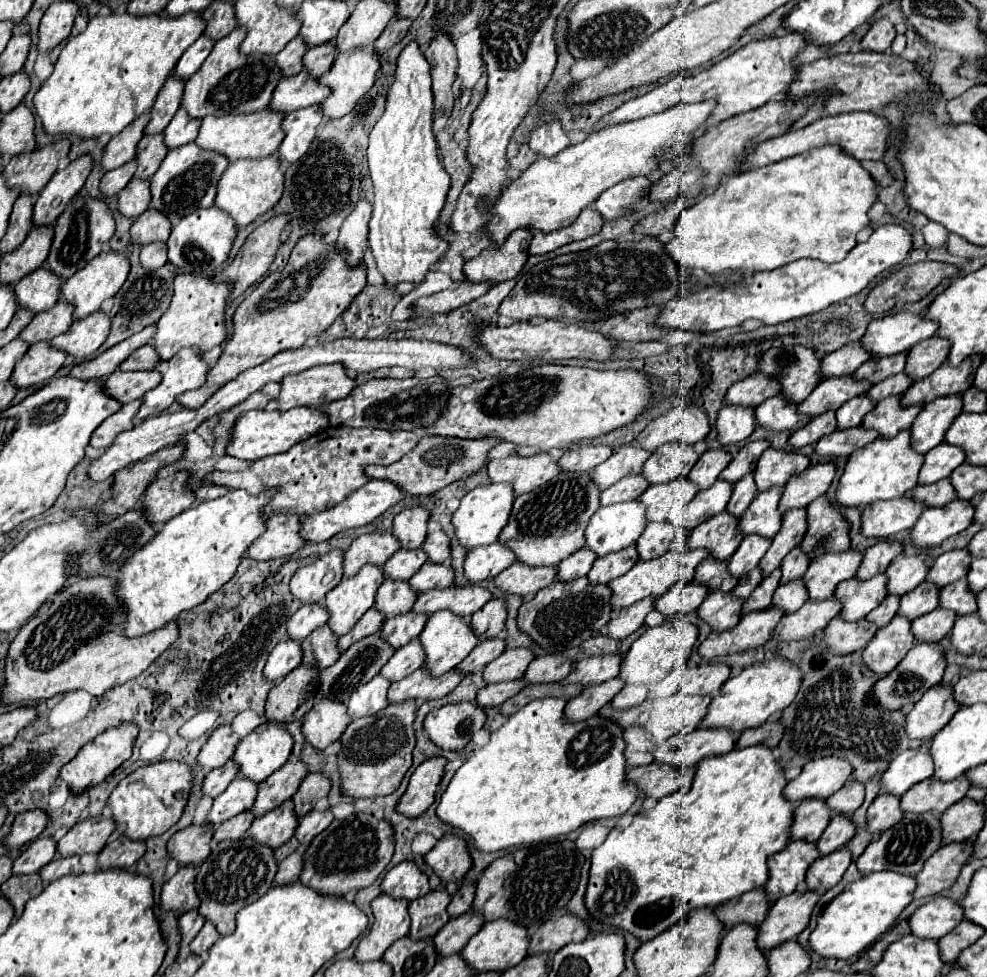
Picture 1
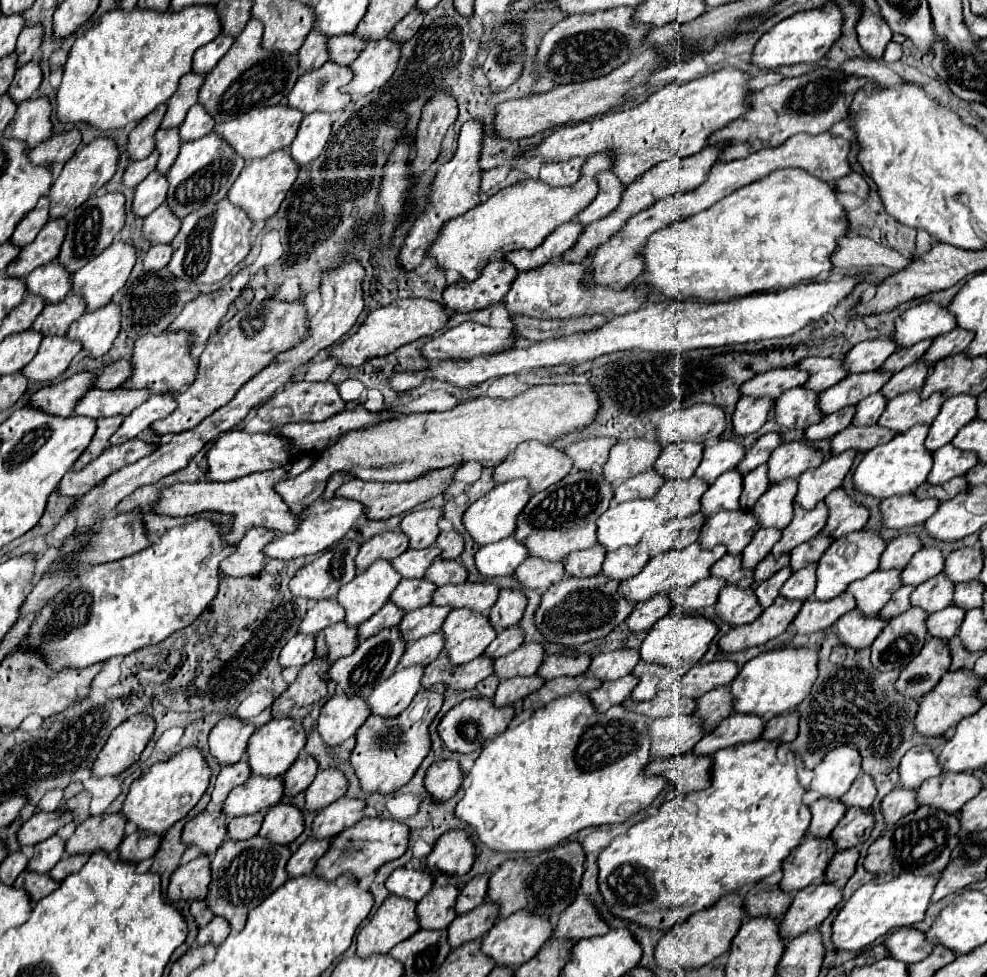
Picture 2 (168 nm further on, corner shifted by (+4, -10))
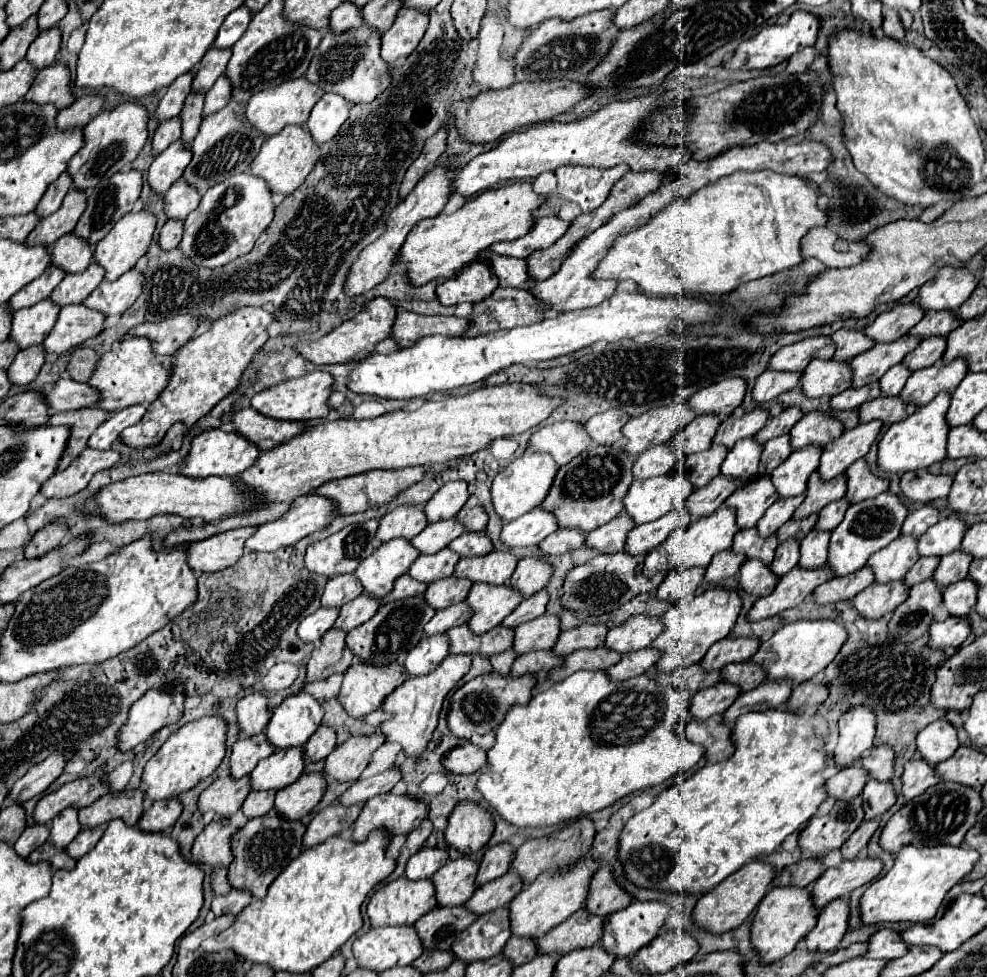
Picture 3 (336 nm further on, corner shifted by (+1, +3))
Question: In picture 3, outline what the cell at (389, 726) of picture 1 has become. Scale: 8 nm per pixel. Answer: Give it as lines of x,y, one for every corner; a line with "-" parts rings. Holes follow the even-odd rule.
447,655
435,671
427,673
427,675
419,675
419,677
411,677
407,679
401,687
397,687
383,703
383,711
391,711
395,717
385,721
379,731
387,737
387,741
397,741
401,743
403,751
409,757
417,757
421,751
425,751
435,727
437,727
437,717
439,711
443,707
443,699
447,697
447,693
459,683
459,679
471,669
471,655

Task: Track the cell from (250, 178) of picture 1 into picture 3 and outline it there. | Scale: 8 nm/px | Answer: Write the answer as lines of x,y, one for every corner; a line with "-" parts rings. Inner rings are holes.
287,125
287,127
283,127
283,131
269,135
265,139
265,143
263,143
259,155
255,157
255,161
251,163
249,171
263,177
275,195
289,195
297,187
303,185
305,177
313,171
317,161
319,161
319,145
313,141
311,133
307,133
307,127

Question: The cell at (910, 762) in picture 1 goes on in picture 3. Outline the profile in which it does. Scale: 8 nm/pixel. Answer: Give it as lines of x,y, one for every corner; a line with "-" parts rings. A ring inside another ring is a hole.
939,719
927,725
917,739
917,751
921,759
925,759
933,767
949,759
957,751
957,747
959,747
957,729
947,719

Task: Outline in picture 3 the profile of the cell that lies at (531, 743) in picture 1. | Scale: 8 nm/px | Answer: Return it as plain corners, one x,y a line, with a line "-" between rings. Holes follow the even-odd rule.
577,671
575,675
571,675
571,677
567,677
559,683
553,683
547,691
541,691
541,693
533,695
527,705
513,705
511,707
505,721
497,729
497,743
487,751
491,771
483,773
479,777
477,787
483,793
483,797
491,803
491,807
495,807
497,813
505,821
509,821
517,827
549,827
549,825
555,825
555,823
561,823
561,821
569,821
569,819
577,819
581,815
595,813
599,809
605,809
605,807
613,805
615,801
619,801
621,797
625,797
633,791
641,791
641,789
663,783
671,775
693,767
703,757
705,749
701,745
687,741
685,737
681,737
675,731
675,727
685,723
687,713
689,713
689,705
691,705
691,695
683,687
663,687
655,679
649,679
647,675
637,675
637,677
631,677
631,679
625,679
625,681
611,681
607,671

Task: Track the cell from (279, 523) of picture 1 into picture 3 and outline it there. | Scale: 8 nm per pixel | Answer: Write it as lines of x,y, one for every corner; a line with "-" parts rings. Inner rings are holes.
255,527
231,529
191,543
187,547
187,565
199,573
213,573
235,565
245,551
243,545
251,531
255,531

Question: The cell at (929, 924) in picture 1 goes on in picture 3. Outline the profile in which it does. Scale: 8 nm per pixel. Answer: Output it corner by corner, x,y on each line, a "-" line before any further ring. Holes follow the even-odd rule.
879,929
877,933
871,935
867,953
865,953
863,957
867,957
867,959
885,959
885,961
891,961
891,959
903,957
905,953
907,953
907,945
899,939
899,933
897,933
897,931

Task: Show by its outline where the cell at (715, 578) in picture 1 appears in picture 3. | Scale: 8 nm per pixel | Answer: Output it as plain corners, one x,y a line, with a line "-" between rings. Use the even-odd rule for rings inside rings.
749,527
749,529
741,529
735,535
733,541
733,551
743,553
751,559
763,559
763,563
771,563
775,549
777,549
777,535
769,535
769,537
761,537
757,533
757,527

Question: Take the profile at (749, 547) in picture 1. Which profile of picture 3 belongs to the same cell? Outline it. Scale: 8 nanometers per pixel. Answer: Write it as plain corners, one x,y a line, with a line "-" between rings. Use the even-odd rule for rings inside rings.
799,495
799,497
787,497
787,499
777,499
769,511
759,519
757,523
757,529
761,535
773,535
785,521
789,521
793,517
793,511
801,505
805,495

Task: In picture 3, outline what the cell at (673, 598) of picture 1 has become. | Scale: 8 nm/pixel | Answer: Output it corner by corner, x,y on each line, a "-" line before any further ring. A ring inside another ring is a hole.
731,549
719,551
719,553
713,557
711,565
707,567
705,581
709,581
709,583
719,583
721,579
727,579
727,577
735,575
735,573
739,571
739,567
743,565
743,561
745,561
745,555
741,555
741,553
735,553
735,551
731,551

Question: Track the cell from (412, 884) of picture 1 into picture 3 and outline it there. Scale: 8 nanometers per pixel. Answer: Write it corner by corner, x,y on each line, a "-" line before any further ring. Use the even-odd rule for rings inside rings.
425,847
419,853
415,853
405,869
405,877
409,879
427,879
431,877
437,869
441,869
449,861
449,853
445,849
435,849
435,847

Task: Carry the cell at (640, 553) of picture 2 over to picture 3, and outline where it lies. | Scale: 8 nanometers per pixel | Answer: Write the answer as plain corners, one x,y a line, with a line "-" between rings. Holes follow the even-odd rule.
675,509
669,511
667,515
651,521
637,525
631,535
627,537
627,553
649,553
653,551
659,543
667,539
667,535
677,529
679,525
689,525
689,511
687,509

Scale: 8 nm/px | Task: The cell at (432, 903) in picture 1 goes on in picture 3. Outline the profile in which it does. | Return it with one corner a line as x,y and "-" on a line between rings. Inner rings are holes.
459,857
443,865
433,877
433,885
437,891
437,901
441,907
447,905
465,905
465,901
475,893
475,877
479,871
479,863
469,857

